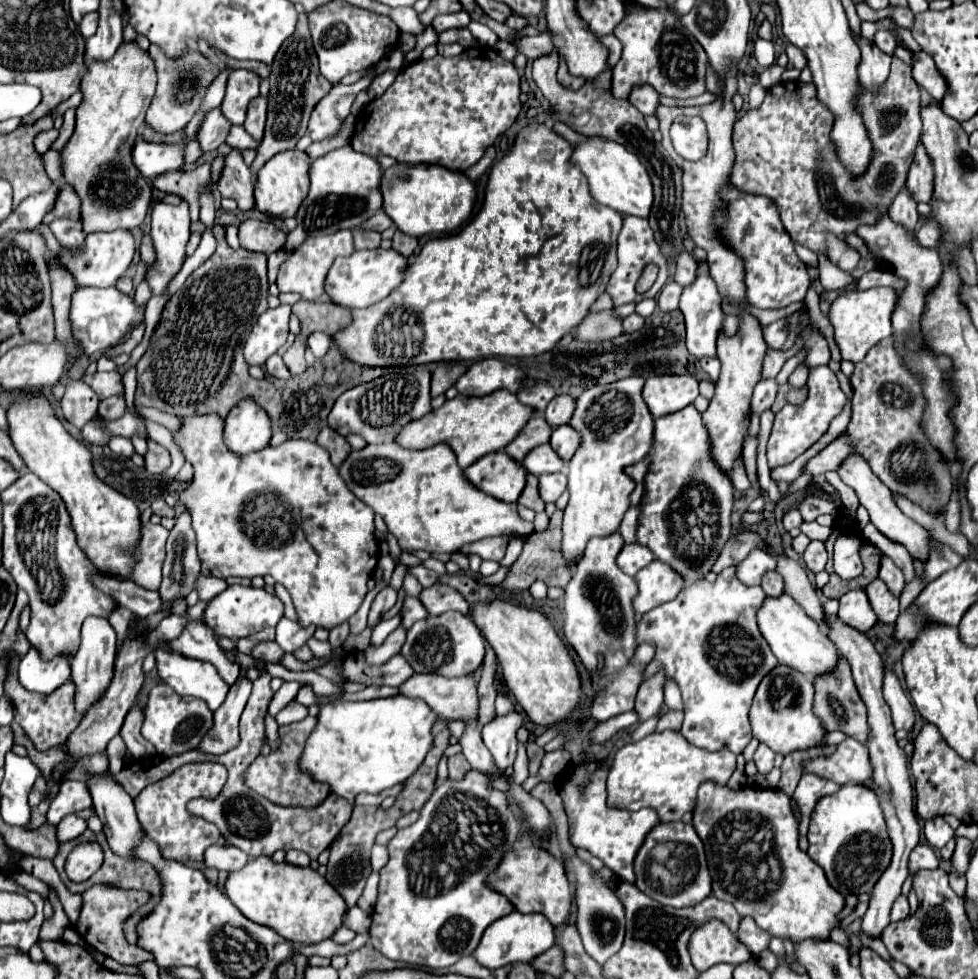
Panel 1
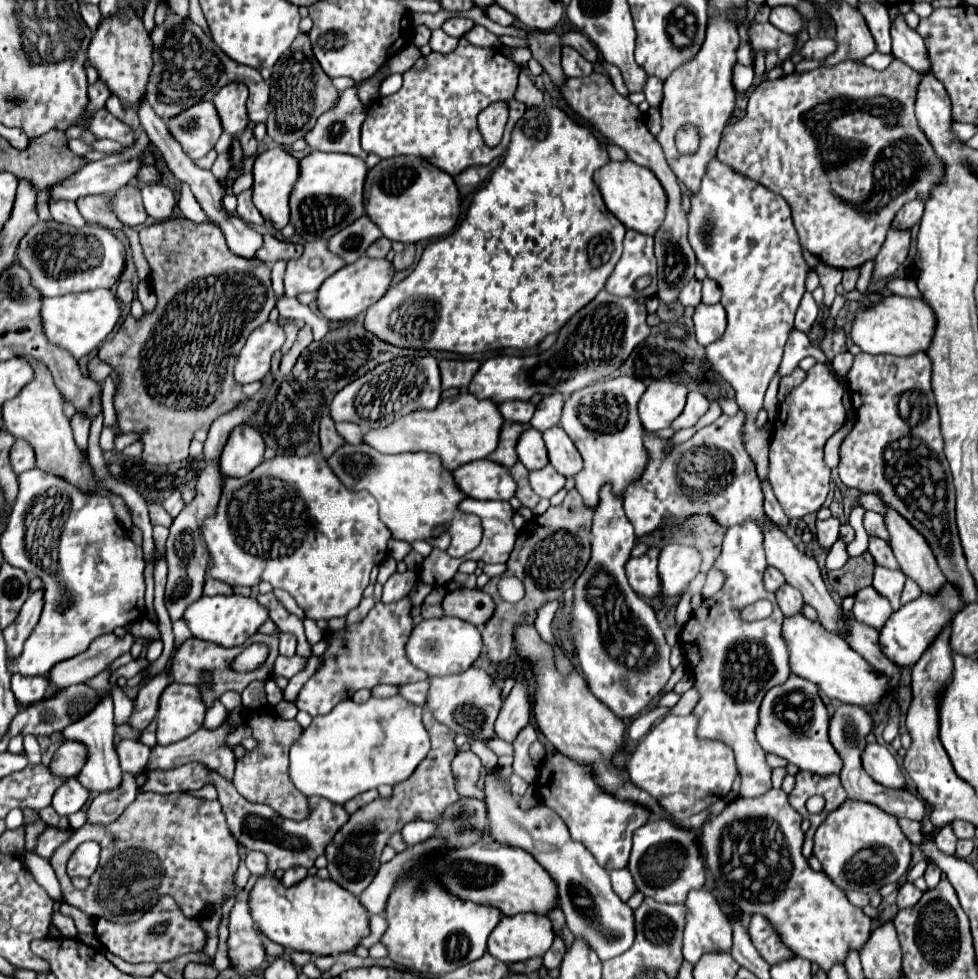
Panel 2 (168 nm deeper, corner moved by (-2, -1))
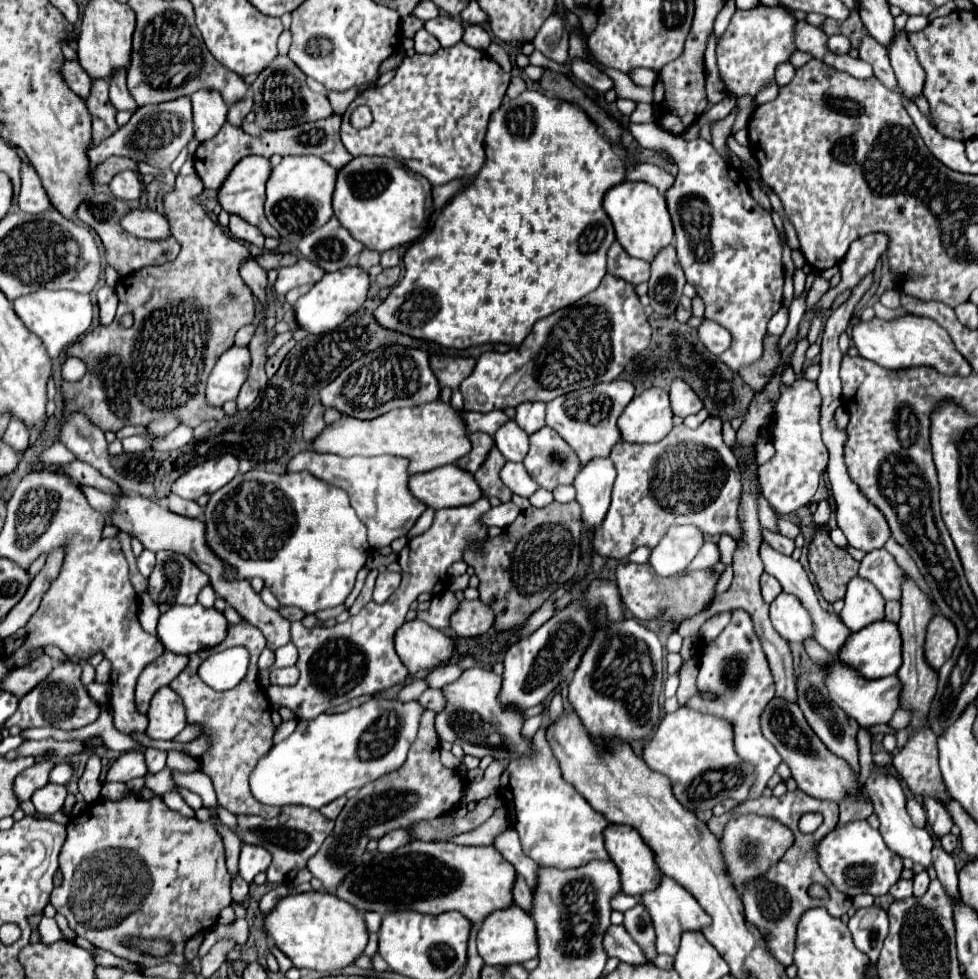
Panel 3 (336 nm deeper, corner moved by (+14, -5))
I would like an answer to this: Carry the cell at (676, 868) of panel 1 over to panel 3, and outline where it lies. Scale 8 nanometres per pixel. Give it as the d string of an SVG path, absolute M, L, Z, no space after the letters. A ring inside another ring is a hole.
M610 824L604 830L604 838L606 838L606 850L610 854L610 860L618 866L620 872L620 884L622 884L622 892L630 894L630 896L642 896L644 892L652 892L652 888L656 888L656 884L660 884L660 868L656 868L656 854L648 848L648 844L642 840L640 832L636 832L636 828L632 826L622 826L622 824Z

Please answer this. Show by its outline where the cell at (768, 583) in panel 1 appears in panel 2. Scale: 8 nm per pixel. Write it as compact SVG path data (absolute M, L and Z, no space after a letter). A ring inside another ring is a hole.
M784 584L784 588L780 588L780 592L776 592L776 600L778 600L778 606L784 612L784 616L796 616L804 608L804 600L802 600L800 592L796 588L792 588L790 584Z

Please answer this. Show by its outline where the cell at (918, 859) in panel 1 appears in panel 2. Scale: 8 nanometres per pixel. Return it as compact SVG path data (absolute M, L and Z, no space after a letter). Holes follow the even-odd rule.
M928 864L926 872L924 872L924 878L926 878L926 884L928 884L928 888L936 888L936 884L940 882L940 876L942 876L940 868L936 868L934 864Z

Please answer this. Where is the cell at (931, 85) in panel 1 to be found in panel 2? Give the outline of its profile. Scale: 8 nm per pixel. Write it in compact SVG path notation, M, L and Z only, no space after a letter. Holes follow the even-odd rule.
M898 14L892 20L890 34L892 34L892 54L894 54L894 58L910 64L912 68L916 68L916 72L930 70L928 52L924 48L922 36L916 30L908 28L902 14Z

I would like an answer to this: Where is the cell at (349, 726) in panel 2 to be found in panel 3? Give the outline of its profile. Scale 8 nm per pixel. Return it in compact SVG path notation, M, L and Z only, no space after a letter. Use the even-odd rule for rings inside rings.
M368 700L358 708L350 708L342 714L320 714L314 720L300 720L298 728L282 742L274 744L272 752L268 752L250 776L250 788L256 800L268 806L286 806L300 804L310 808L322 808L332 800L344 796L352 788L362 788L368 782L378 780L380 776L392 774L404 766L406 754L418 734L418 716L422 714L422 706L412 702L396 702L396 700Z

